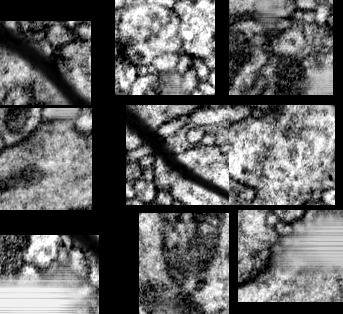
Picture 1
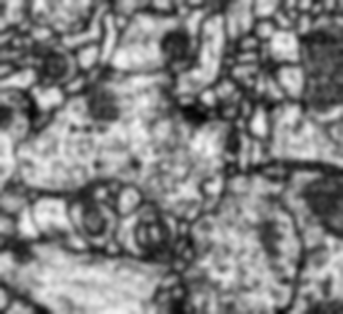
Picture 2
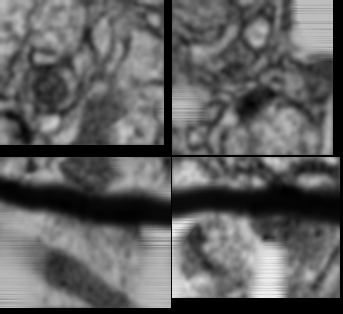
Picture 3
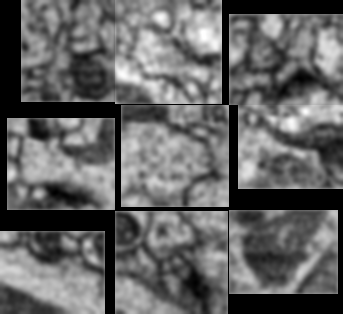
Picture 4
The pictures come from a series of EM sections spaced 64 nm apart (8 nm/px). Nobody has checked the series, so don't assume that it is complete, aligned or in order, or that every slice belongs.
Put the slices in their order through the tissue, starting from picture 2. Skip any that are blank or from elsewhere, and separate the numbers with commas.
2, 1, 3, 4

